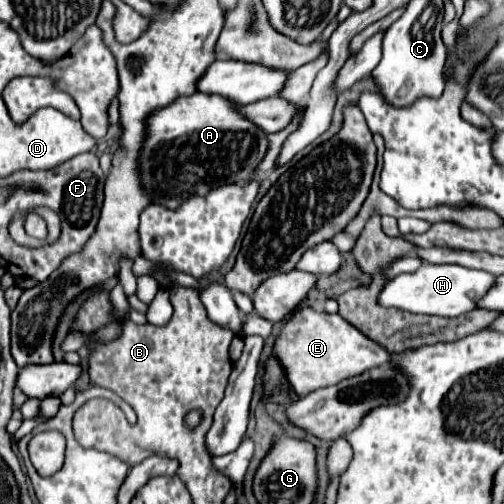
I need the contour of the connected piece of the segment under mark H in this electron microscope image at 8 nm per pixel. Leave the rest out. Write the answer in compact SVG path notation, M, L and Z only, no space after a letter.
M423 264L413 274L399 274L389 280L377 302L383 308L397 308L425 316L459 316L475 310L477 300L495 284L495 276L483 270L471 270L457 264Z

